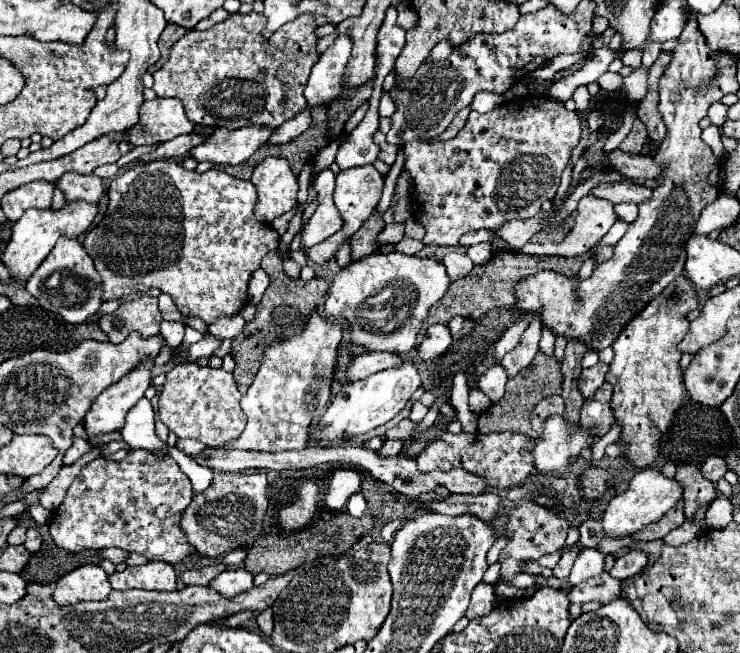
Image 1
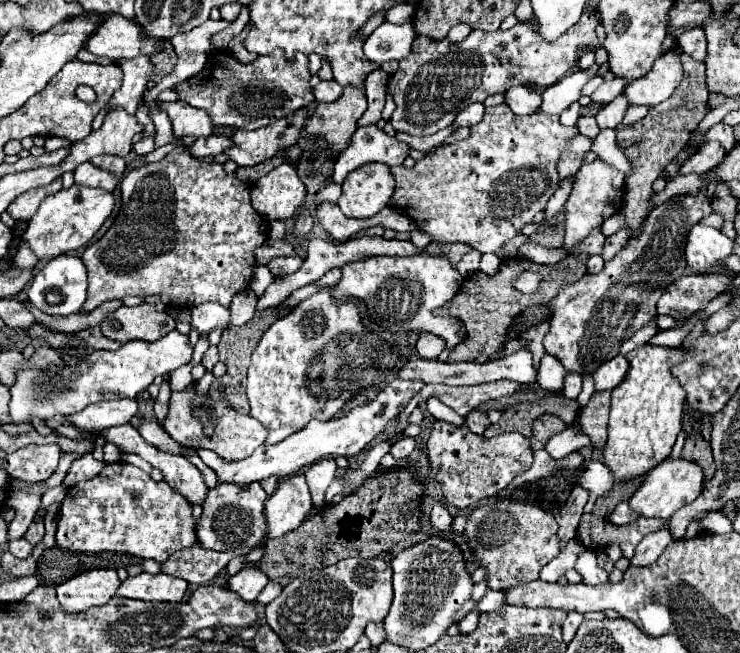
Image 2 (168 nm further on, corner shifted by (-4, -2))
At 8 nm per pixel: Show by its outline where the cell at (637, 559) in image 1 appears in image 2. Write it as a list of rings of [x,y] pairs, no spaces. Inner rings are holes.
[[[666,522],[658,532],[648,534],[636,548],[634,558],[630,560],[632,566],[650,566],[658,560],[658,556],[664,552],[664,548],[672,542],[672,532],[670,524]]]

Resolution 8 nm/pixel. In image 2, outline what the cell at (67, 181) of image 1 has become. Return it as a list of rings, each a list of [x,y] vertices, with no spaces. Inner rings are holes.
[[[90,162],[86,164],[80,164],[76,170],[74,170],[74,180],[76,184],[80,186],[92,186],[92,188],[104,188],[108,192],[114,190],[114,186],[120,182],[118,176],[114,176],[112,172],[108,170],[102,170]]]

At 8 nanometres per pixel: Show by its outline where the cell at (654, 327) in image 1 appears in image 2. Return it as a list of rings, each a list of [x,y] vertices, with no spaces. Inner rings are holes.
[[[644,344],[628,356],[630,372],[624,382],[612,390],[612,408],[608,420],[608,444],[604,446],[604,464],[612,470],[616,482],[630,482],[644,476],[666,460],[682,430],[684,390],[670,374],[670,366],[682,360],[678,348],[656,348]]]

